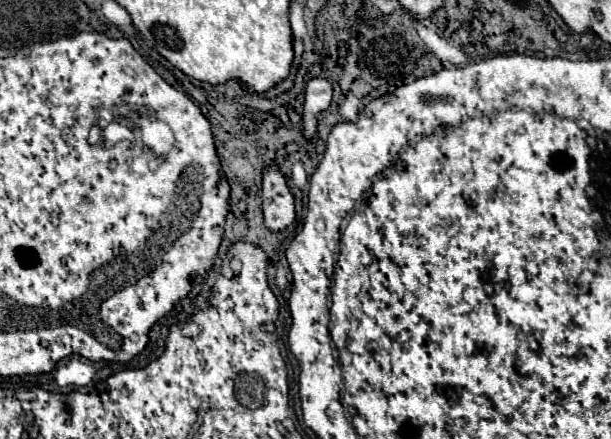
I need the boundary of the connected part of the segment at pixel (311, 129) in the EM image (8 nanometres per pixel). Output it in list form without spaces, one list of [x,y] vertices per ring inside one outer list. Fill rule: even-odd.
[[[312,79],[306,85],[306,103],[304,103],[304,129],[310,139],[316,133],[316,115],[326,109],[332,101],[332,85],[328,79]]]

